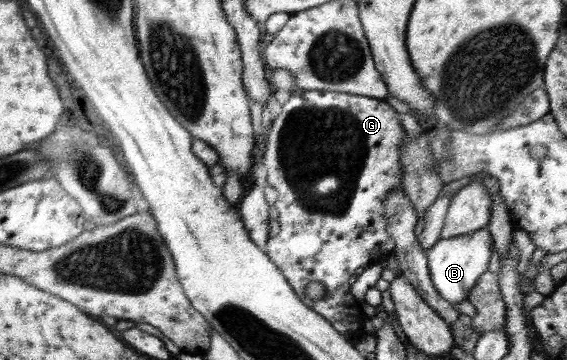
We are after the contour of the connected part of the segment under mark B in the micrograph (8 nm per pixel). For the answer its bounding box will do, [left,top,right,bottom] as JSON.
[427,228,492,305]

